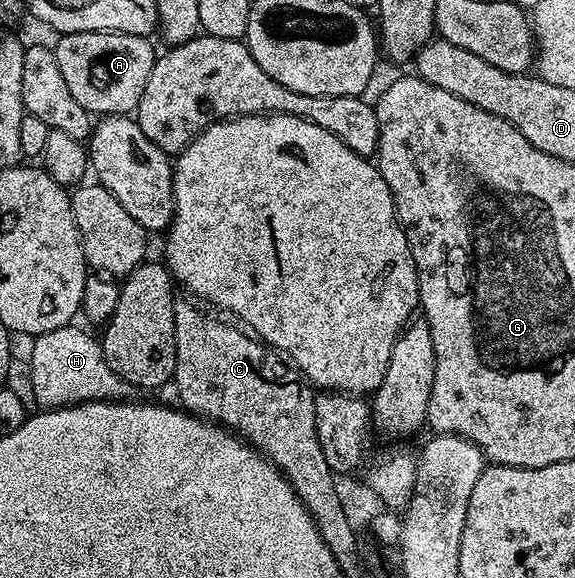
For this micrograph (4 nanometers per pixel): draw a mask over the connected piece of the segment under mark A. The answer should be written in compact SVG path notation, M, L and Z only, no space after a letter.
M65 33L59 40L54 52L62 79L89 114L128 115L135 110L158 56L149 38L125 33Z

